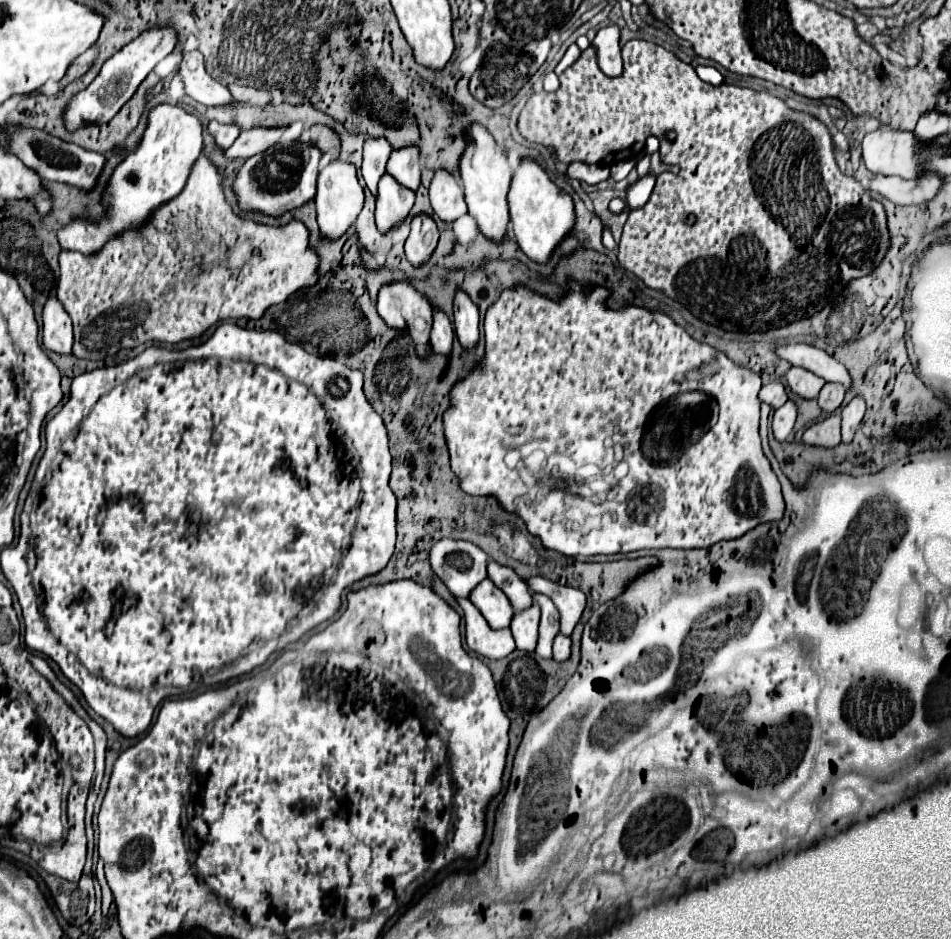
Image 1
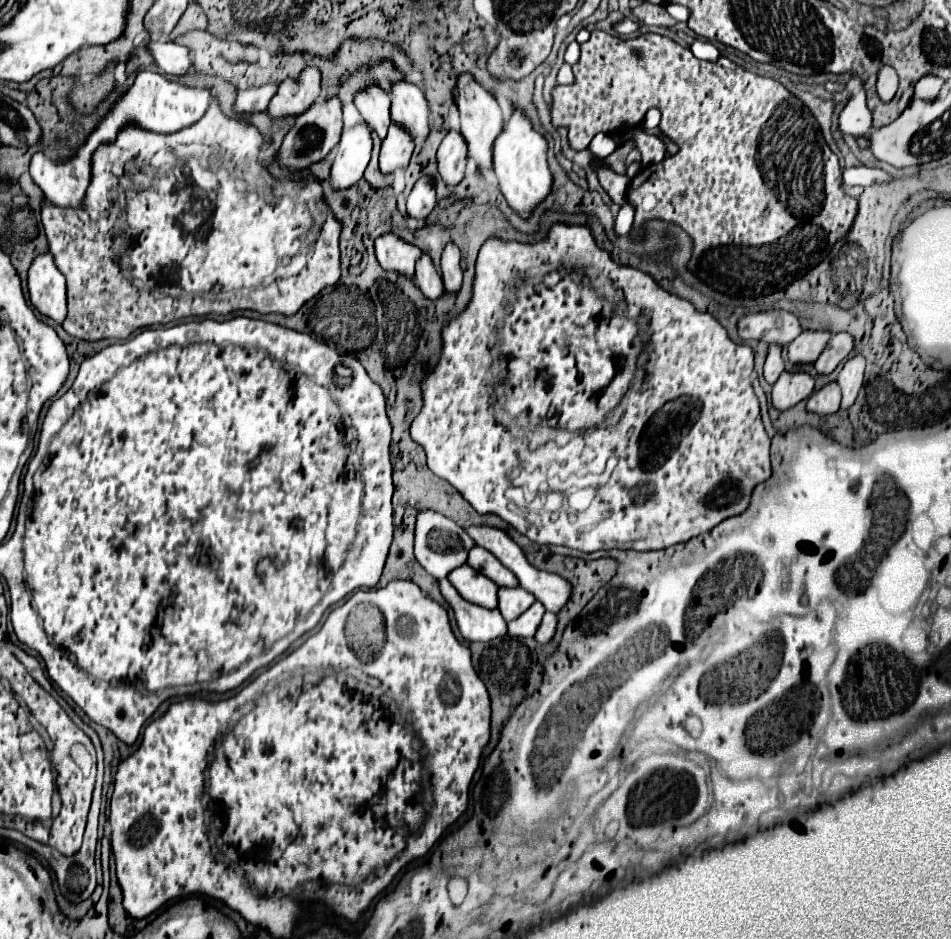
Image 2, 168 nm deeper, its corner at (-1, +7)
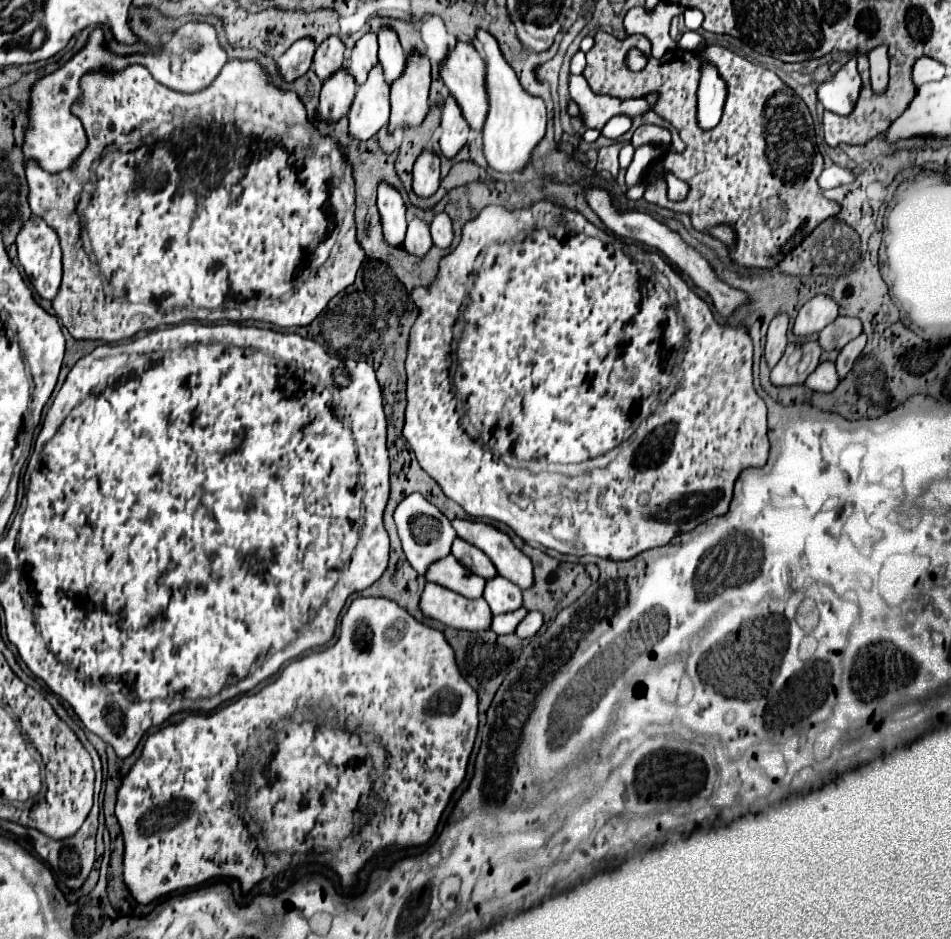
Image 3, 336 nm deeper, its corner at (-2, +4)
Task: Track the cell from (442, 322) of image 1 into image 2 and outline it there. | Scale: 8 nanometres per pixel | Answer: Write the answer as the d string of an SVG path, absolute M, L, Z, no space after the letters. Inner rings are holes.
M427 254L421 256L421 260L417 262L417 272L415 272L415 284L419 286L419 290L423 292L423 296L427 296L427 300L435 302L443 296L445 288L443 288L443 280L437 274L431 258Z

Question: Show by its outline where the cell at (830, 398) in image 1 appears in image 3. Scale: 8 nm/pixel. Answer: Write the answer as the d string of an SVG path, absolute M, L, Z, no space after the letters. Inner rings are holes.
M838 315L834 323L830 323L828 327L824 327L824 331L820 331L818 341L826 351L842 349L850 339L858 337L858 333L862 333L862 323L856 317Z

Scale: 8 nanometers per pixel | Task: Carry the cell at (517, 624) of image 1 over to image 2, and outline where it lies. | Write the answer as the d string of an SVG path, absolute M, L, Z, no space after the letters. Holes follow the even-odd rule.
M499 588L499 612L507 622L521 616L527 608L531 608L533 602L535 596L523 588Z

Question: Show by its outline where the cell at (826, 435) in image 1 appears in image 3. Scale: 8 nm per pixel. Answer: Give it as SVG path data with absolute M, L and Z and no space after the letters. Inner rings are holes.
M822 361L816 371L812 371L812 375L808 375L806 385L814 391L824 391L830 393L836 389L838 385L838 373L836 373L836 365L832 361Z

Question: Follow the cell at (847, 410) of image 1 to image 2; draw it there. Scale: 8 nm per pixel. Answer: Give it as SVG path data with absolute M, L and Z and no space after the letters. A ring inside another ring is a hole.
M863 356L851 358L843 366L837 384L839 384L841 392L843 392L841 408L843 410L849 410L855 404L855 400L857 400L857 396L859 396L863 384L865 384L865 358Z

